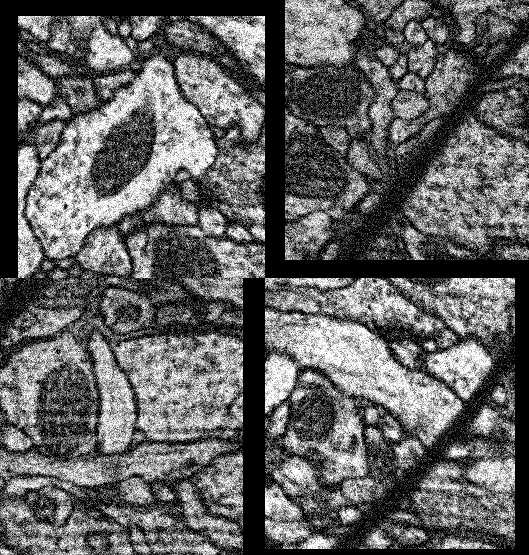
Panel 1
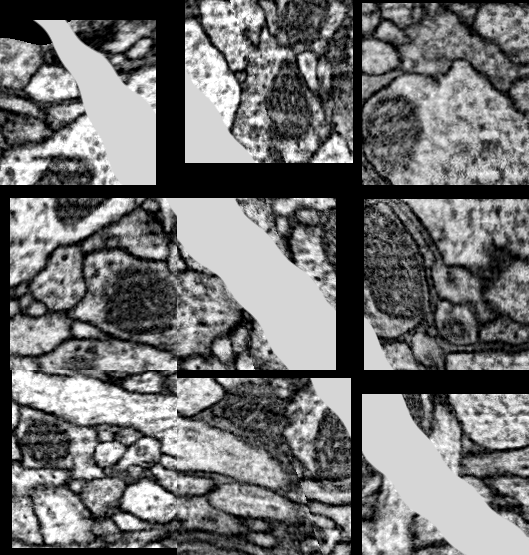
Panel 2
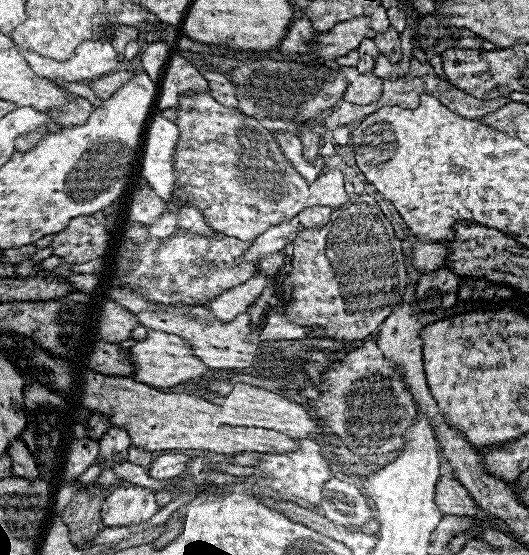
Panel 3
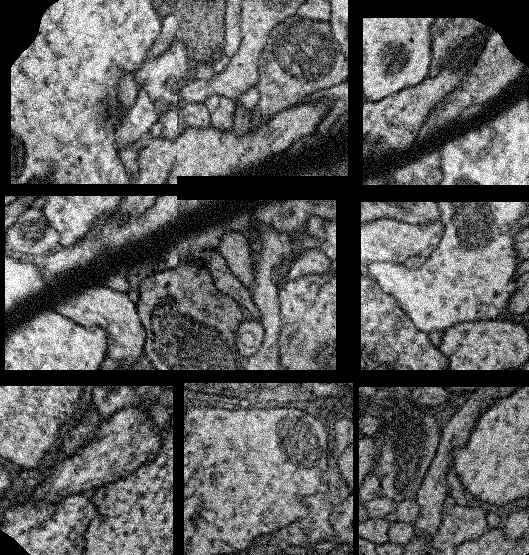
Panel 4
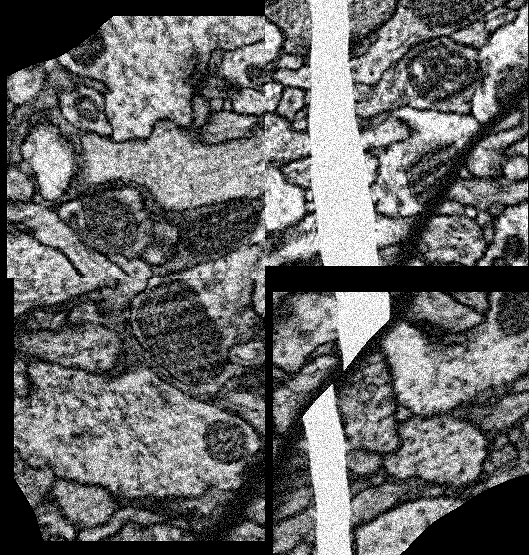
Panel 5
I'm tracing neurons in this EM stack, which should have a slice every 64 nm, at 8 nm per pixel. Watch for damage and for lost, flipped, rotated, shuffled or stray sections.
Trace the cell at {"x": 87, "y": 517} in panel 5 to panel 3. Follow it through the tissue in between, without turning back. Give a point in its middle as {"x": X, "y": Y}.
{"x": 517, "y": 120}

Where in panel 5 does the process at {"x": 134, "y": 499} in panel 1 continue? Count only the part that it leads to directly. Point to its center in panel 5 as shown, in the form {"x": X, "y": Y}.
{"x": 12, "y": 185}

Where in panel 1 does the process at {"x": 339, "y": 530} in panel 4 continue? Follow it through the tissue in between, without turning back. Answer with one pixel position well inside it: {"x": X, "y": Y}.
{"x": 413, "y": 83}

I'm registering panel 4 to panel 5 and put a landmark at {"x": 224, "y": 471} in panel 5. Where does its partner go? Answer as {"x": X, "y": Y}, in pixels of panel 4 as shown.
{"x": 317, "y": 475}

